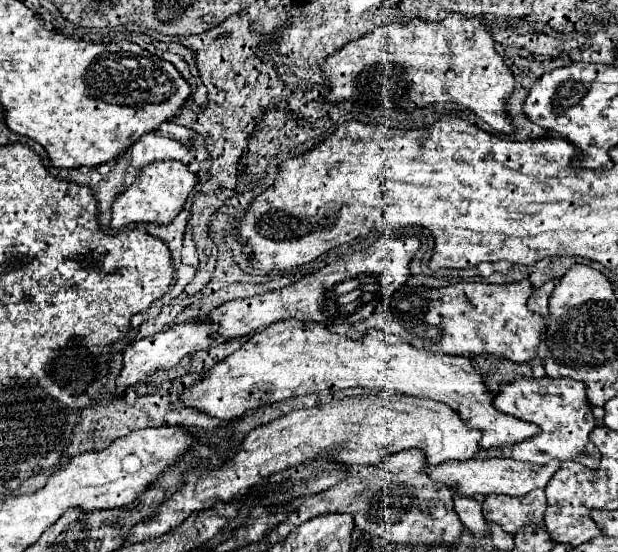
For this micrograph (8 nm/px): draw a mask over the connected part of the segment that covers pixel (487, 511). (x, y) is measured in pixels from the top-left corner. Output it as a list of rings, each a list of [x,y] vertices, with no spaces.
[[[535,489],[520,498],[487,495],[483,501],[485,519],[495,521],[511,535],[515,535],[521,527],[529,523],[543,525],[545,509],[547,509],[547,501],[544,489]]]

